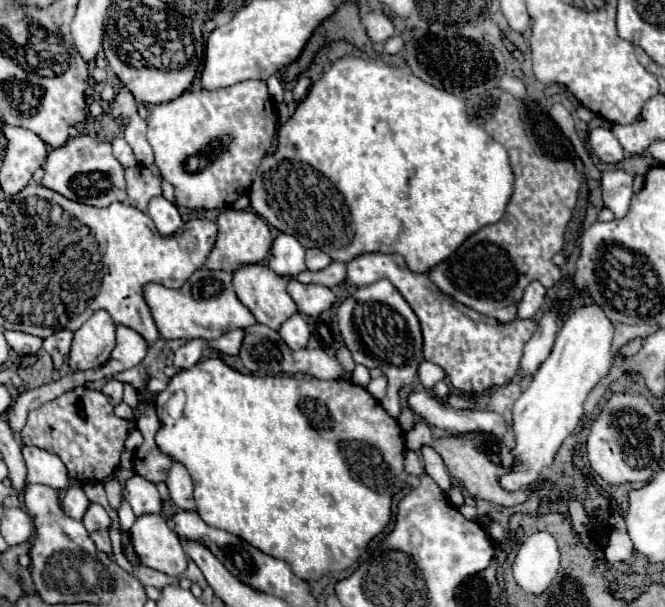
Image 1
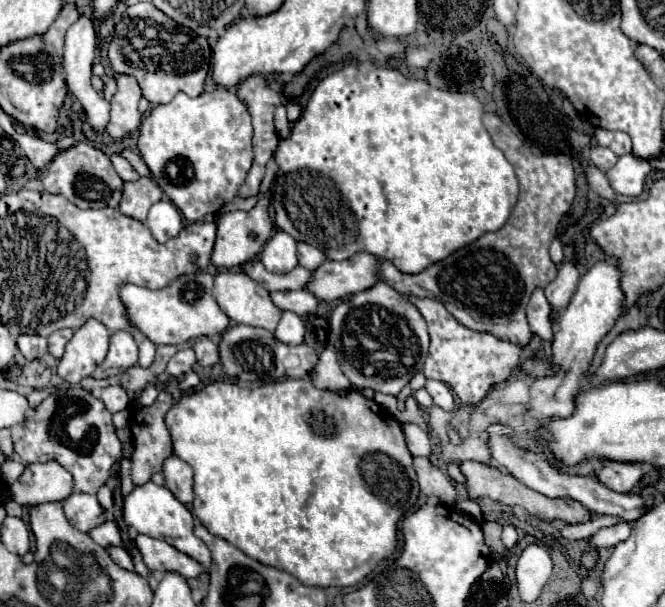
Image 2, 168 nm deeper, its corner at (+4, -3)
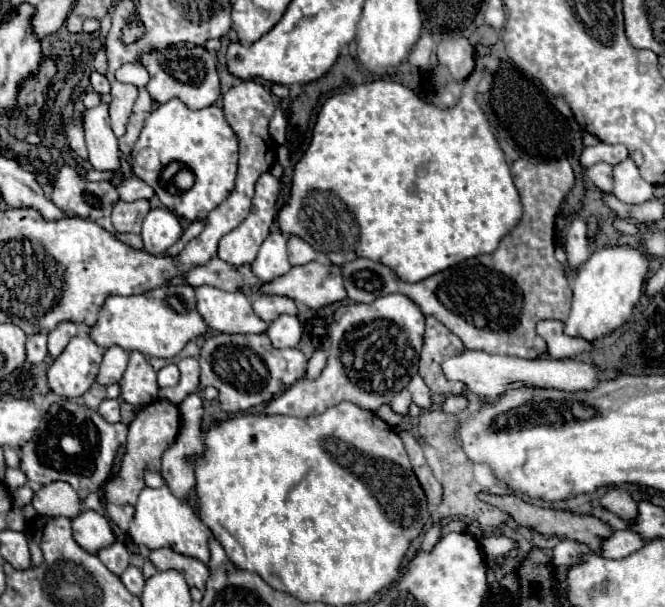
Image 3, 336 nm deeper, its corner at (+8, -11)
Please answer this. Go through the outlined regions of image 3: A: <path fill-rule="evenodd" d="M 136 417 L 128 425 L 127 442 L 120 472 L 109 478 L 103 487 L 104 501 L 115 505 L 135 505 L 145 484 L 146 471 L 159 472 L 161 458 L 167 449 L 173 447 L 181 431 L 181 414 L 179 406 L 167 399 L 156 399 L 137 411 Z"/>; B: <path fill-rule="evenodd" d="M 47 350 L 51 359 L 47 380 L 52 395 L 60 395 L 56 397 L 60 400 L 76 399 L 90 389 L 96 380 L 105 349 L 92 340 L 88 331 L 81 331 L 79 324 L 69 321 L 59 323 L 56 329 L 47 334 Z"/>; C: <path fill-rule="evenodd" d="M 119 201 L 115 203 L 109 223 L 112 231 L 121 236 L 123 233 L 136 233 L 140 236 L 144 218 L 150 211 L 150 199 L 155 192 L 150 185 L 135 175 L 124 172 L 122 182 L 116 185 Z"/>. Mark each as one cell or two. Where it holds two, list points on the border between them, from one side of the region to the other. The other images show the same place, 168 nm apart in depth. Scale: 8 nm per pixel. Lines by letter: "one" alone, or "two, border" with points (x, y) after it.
A: one
B: two, border (80, 330), (61, 352), (51, 359)
C: two, border (119, 199), (130, 201), (137, 198), (146, 198), (148, 200)

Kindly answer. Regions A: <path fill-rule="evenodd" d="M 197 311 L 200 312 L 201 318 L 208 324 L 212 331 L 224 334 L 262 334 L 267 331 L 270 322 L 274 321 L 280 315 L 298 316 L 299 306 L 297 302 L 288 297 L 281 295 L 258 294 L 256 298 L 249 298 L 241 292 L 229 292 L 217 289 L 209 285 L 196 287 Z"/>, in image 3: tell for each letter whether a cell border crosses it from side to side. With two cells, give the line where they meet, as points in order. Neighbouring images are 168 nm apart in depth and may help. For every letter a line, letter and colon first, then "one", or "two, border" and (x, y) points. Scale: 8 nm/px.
A: two, border (252, 299), (250, 301), (251, 308), (268, 324)

